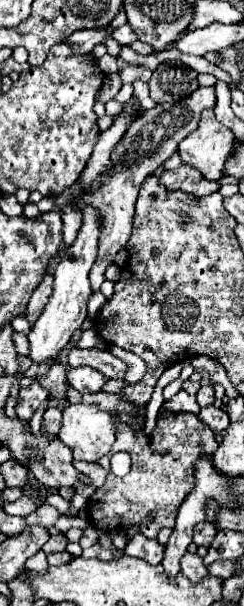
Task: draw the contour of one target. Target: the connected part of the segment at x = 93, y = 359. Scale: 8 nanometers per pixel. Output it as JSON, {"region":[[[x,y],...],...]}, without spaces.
{"region":[[[73,348],[69,352],[69,366],[73,368],[89,366],[101,372],[105,378],[113,378],[113,380],[121,380],[127,370],[127,366],[119,358],[115,358],[109,350],[95,350],[95,348],[89,348],[89,350]]]}

